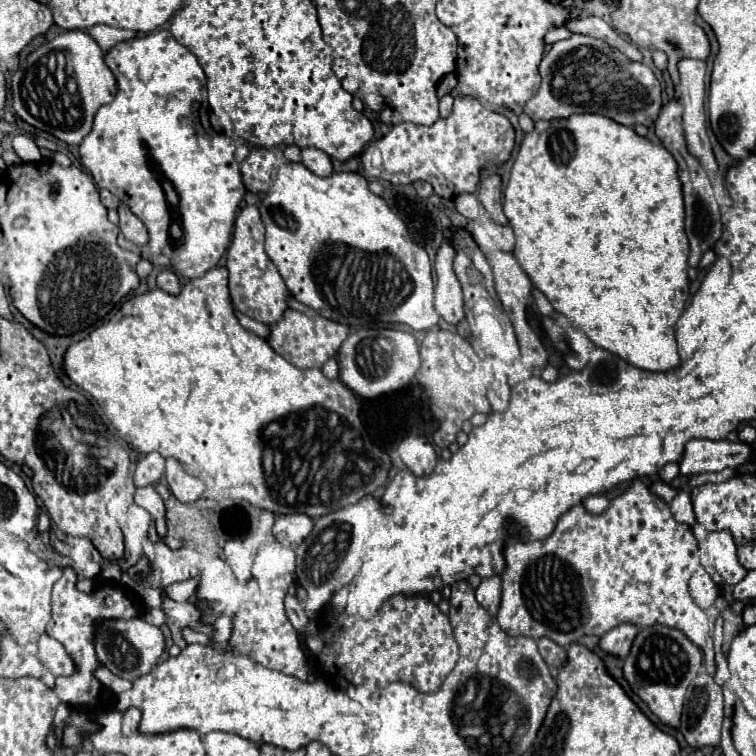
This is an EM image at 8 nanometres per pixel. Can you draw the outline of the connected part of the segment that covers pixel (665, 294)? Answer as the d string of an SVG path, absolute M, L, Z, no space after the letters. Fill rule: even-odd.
M580 113L570 115L568 119L552 121L550 127L554 131L532 131L524 135L524 141L520 145L520 151L516 155L516 161L510 171L510 181L504 191L504 215L508 217L508 223L514 229L516 235L516 247L514 257L518 259L520 267L526 271L530 281L536 289L540 289L546 299L552 303L552 307L566 315L568 321L578 327L582 333L588 335L588 339L608 349L610 353L616 353L618 357L624 357L630 365L636 365L644 371L670 371L680 365L680 357L676 353L676 339L674 339L674 325L678 317L682 315L686 301L690 297L688 289L688 237L684 233L684 201L682 201L682 183L678 179L678 163L672 157L670 151L666 151L662 145L656 145L648 141L646 137L640 137L632 127L620 125L604 115L598 113Z

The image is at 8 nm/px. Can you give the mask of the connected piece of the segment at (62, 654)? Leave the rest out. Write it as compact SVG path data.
M42 635L38 639L38 659L56 675L72 675L76 671L76 665L72 665L72 659L68 657L64 645L50 635Z

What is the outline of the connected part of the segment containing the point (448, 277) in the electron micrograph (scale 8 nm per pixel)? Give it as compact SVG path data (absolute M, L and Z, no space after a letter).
M444 231L444 243L438 249L434 269L436 269L436 295L434 295L434 309L440 317L444 317L448 323L458 325L464 319L464 301L462 301L462 289L456 279L456 273L452 269L454 261L454 247L450 245L452 231Z

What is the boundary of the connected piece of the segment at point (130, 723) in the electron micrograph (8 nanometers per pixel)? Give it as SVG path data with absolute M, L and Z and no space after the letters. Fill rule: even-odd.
M130 707L130 709L126 709L126 711L122 713L122 717L124 717L124 735L134 735L134 733L138 733L138 725L140 725L140 719L142 719L140 709Z

